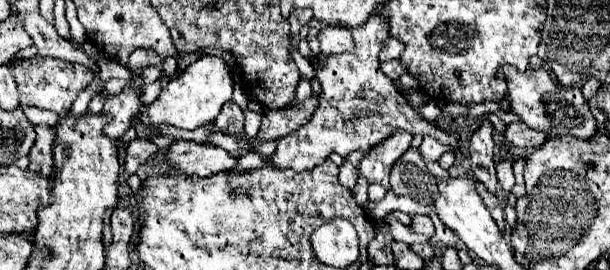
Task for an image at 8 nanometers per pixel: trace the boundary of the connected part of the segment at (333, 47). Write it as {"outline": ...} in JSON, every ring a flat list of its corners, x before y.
{"outline":[[325,27,317,33,323,55,339,55,353,47,351,33,345,27]]}

